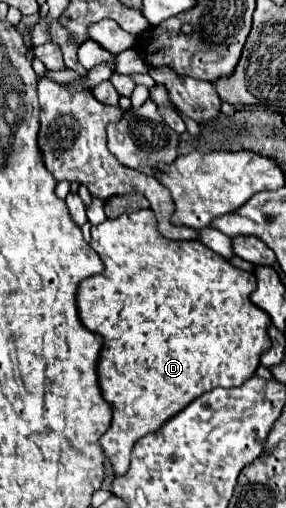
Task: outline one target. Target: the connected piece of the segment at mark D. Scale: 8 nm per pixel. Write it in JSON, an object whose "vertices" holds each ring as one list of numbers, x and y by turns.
{"vertices":[[150,209,124,213,116,219,106,219,104,223,92,227,90,247,100,255,100,259,104,263,104,271,100,275,94,275,94,277,80,283,78,295,76,295,76,307,78,307,78,317,80,317,82,325,92,333,102,335,102,339,104,339,102,349,100,349,100,357,98,357,98,365,96,365,96,373,98,373,98,385,100,385,102,397,112,407,114,417,112,417,110,429,102,435,100,445,102,445,106,457,110,459,116,475,124,475,128,471,132,447,140,437,144,437,146,433,158,431,158,427,162,427,168,419,178,415,186,405,190,405,202,393,206,393,214,387,238,387,254,375,256,367,260,365,262,351,266,347,270,347,270,339,266,335,266,327,270,325,270,317,250,301,250,293,256,289,256,277,252,273,232,267,224,257,220,257,218,253,214,253,212,249,202,245,200,241,170,241,170,239,164,239,162,235,158,235,158,229,156,229,156,223,154,223,154,213]]}

